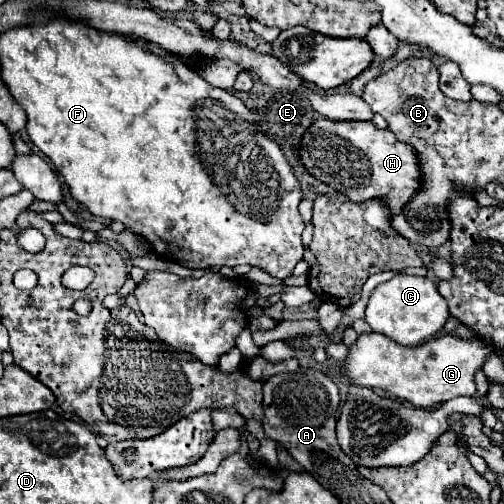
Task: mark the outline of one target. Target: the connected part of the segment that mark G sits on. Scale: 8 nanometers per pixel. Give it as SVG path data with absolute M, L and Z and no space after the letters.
M361 334L357 344L349 348L349 358L343 362L343 374L355 384L367 388L381 388L417 408L431 408L457 396L475 394L475 372L483 368L493 346L479 338L461 340L455 336L441 336L419 346L401 346L381 334Z

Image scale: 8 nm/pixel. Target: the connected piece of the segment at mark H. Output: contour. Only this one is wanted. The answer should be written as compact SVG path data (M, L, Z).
M315 120L313 128L309 128L307 136L303 138L301 146L301 158L305 162L319 164L319 166L331 166L331 172L335 170L337 176L321 176L317 180L329 184L331 188L345 194L351 202L367 202L367 200L383 200L391 214L399 214L407 202L413 200L413 196L421 190L421 168L417 160L417 152L409 146L399 142L391 130L379 130L373 122L333 122L333 120Z

